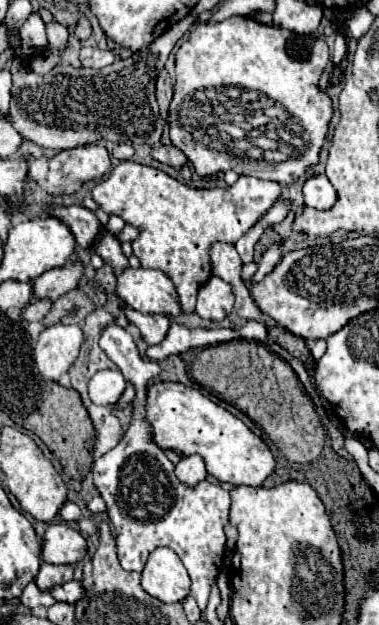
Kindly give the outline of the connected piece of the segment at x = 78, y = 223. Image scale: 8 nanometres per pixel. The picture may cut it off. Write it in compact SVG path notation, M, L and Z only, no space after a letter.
M62 206L56 208L52 216L68 224L80 248L90 248L92 244L96 244L96 236L100 236L100 228L104 228L96 214L84 206Z

